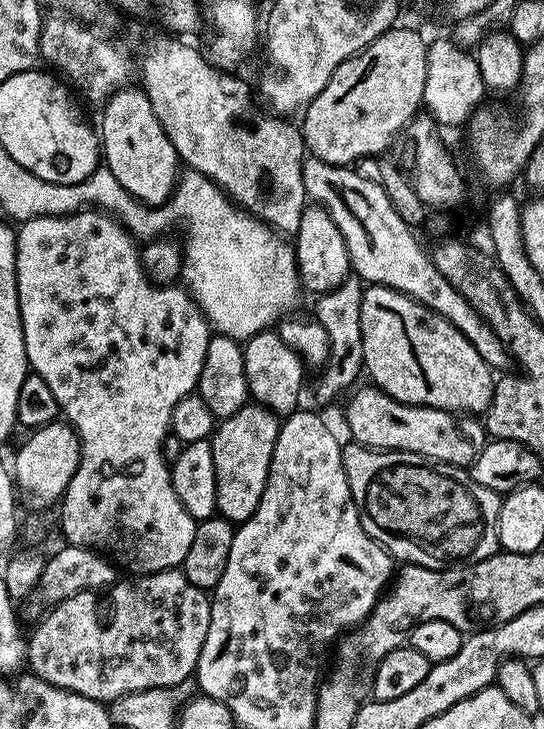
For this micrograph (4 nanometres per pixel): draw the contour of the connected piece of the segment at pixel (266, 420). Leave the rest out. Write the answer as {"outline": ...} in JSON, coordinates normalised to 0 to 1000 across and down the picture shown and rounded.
{"outline":[[[458,551],[438,562],[438,568],[423,568],[423,573],[403,578],[386,599],[393,617],[397,700],[428,720],[447,719],[463,709],[467,700],[474,700],[482,672],[489,672],[517,580],[517,572],[506,565],[494,565],[482,554]]]}

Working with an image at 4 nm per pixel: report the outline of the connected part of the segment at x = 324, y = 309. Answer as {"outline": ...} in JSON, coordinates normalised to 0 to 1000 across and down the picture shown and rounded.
{"outline":[[[642,376],[621,394],[594,402],[583,410],[588,413],[581,417],[577,438],[596,449],[607,464],[603,498],[586,506],[588,517],[581,521],[581,543],[596,554],[607,553],[623,538],[634,536],[632,539],[638,539],[656,525],[653,521],[669,510],[669,487],[665,486],[665,409],[669,398],[671,391],[662,380]]]}

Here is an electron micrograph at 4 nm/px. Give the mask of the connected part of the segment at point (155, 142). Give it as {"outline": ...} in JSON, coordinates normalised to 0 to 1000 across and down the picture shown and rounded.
{"outline":[[[230,118],[208,129],[199,141],[189,144],[180,169],[180,185],[188,199],[188,219],[202,237],[241,266],[248,274],[265,280],[292,283],[303,280],[324,262],[324,248],[335,236],[335,221],[324,213],[313,189],[305,189],[305,178],[298,178],[298,167],[290,167],[290,156],[283,156],[283,145],[276,145],[276,134],[256,119]]]}

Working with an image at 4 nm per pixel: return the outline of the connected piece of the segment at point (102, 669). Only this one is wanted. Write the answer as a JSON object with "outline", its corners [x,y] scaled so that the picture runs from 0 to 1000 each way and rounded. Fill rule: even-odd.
{"outline":[[[322,779],[235,794],[243,796],[222,794],[199,809],[199,820],[206,820],[206,812],[210,826],[224,818],[228,842],[235,848],[246,845],[246,853],[228,870],[228,889],[202,881],[202,867],[180,864],[173,812],[145,812],[94,835],[61,860],[68,861],[59,872],[55,867],[50,874],[48,911],[57,926],[186,963],[204,963],[270,944],[320,944],[336,940],[336,933],[351,934],[371,897],[371,881],[379,881],[379,864],[386,864],[390,824],[384,813],[357,804],[336,782]],[[173,856],[176,867],[184,867],[176,870],[184,872],[184,892],[162,897]]]}

